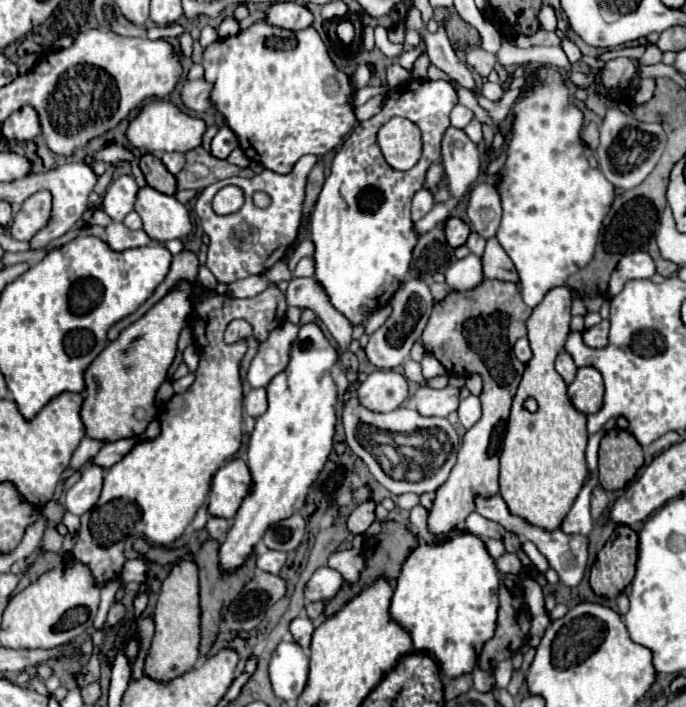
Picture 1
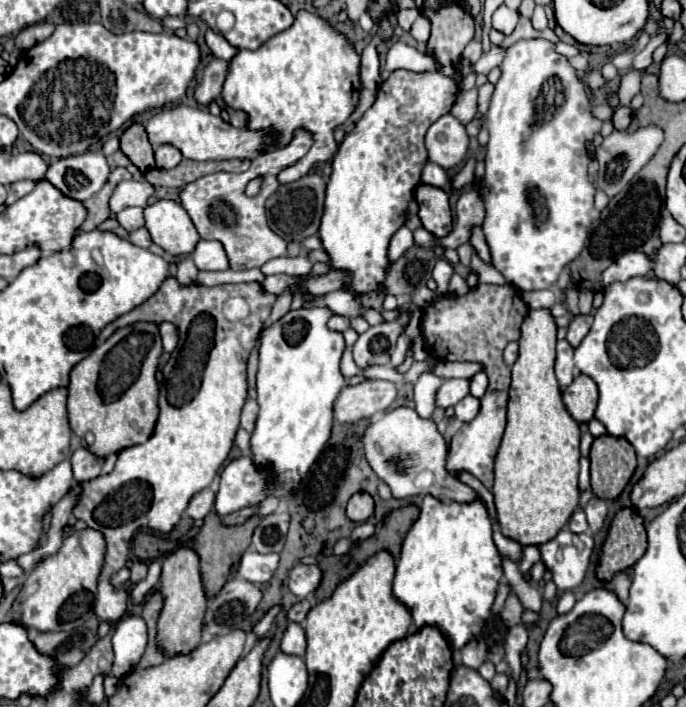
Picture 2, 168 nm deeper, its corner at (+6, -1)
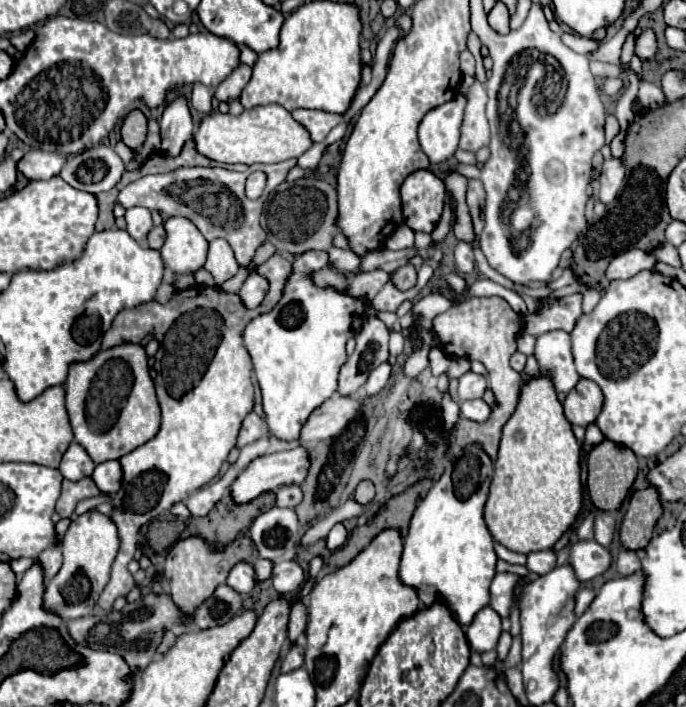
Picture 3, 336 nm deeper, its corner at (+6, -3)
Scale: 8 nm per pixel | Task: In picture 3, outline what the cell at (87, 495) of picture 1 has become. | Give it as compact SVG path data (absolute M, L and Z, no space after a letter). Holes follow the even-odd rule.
M52 543L50 547L46 547L46 549L40 553L38 561L40 561L40 565L44 567L46 579L52 579L52 577L60 571L60 567L62 567L62 551L60 551L60 547L58 547L56 543Z

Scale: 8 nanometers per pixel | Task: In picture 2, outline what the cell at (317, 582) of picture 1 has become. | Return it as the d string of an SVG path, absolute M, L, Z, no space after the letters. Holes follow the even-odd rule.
M294 565L290 571L290 591L298 599L306 599L322 583L322 571L318 565Z

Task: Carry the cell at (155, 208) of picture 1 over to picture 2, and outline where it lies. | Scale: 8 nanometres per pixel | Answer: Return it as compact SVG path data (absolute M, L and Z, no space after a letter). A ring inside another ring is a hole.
M158 199L156 203L146 205L144 219L144 227L150 231L152 241L170 255L188 255L200 241L186 209L172 199Z

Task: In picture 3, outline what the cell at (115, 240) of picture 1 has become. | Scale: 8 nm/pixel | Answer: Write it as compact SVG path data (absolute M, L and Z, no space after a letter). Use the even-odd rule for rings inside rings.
M158 225L154 227L150 233L148 233L148 243L152 249L160 249L164 245L164 239L166 239L166 229L164 225Z

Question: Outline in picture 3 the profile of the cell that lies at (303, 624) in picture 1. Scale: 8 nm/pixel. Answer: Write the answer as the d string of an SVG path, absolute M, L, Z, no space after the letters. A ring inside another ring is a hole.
M292 645L282 661L282 673L290 673L304 665L304 649L300 645Z

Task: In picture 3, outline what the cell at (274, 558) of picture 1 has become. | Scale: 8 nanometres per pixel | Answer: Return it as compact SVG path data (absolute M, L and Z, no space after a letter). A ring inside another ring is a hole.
M246 563L234 565L234 569L230 571L230 575L228 575L228 579L226 579L226 585L232 587L236 593L246 595L246 593L256 585L252 565L246 565Z

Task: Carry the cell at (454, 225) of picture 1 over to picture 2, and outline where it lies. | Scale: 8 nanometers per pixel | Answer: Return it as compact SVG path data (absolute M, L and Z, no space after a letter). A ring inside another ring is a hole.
M418 185L414 193L420 205L418 217L424 223L426 231L430 231L436 239L446 237L452 231L452 213L448 205L448 195L432 185Z

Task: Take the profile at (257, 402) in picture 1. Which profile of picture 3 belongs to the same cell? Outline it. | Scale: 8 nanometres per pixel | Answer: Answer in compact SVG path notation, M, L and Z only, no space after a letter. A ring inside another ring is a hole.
M252 411L244 423L242 423L242 429L240 429L240 437L238 437L238 447L244 447L248 443L254 443L256 439L260 439L264 433L264 423L260 421L260 417Z

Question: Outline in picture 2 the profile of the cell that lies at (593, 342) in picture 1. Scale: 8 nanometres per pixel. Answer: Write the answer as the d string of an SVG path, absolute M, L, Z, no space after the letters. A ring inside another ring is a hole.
M584 315L572 317L572 321L570 321L570 325L568 325L566 341L576 349L576 347L582 343L582 339L588 335L590 327L592 327L592 317L590 317L590 315L586 315L586 317L584 317Z

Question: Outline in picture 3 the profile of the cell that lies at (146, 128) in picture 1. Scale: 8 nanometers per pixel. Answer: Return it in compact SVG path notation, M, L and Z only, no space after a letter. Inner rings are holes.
M270 103L254 109L246 109L242 115L208 115L194 131L198 151L220 163L280 163L292 157L300 157L312 147L310 133L298 123L282 105Z

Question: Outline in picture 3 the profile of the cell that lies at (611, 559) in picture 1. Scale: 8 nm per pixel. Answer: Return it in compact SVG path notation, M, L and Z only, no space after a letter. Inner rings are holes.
M648 485L646 489L634 491L620 527L620 539L624 547L644 549L652 539L652 531L660 515L662 515L662 503L656 487Z

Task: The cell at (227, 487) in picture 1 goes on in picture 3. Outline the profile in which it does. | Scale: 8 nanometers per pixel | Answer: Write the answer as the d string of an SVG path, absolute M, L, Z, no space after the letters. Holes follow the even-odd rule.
M294 447L290 451L272 453L254 459L234 481L234 501L250 501L260 493L274 491L280 485L301 485L310 467L310 453L306 447Z

